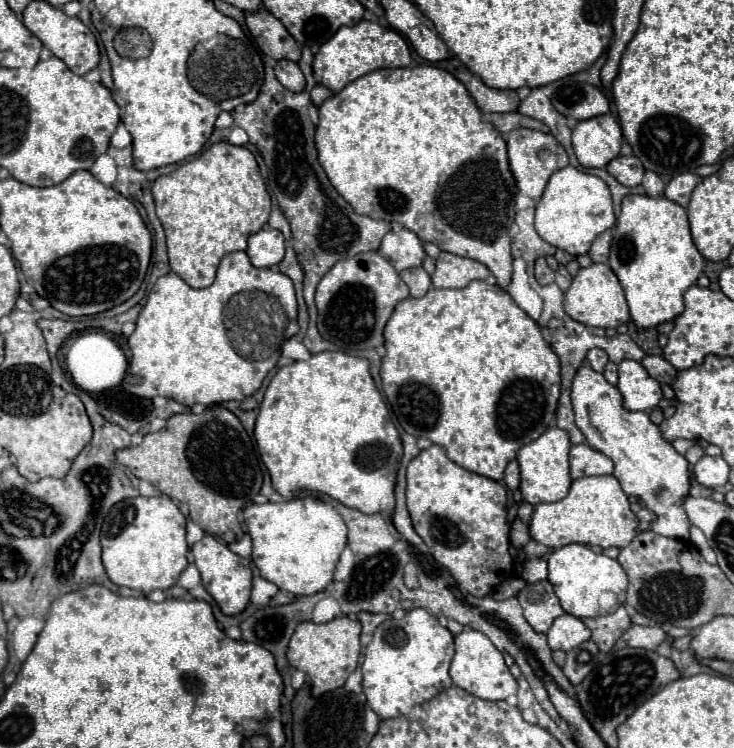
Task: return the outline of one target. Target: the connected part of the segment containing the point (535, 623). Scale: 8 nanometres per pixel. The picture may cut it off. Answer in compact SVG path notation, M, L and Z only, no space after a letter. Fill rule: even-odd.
M548 580L526 584L526 588L518 594L518 602L524 610L524 618L536 632L548 632L552 622L564 614Z

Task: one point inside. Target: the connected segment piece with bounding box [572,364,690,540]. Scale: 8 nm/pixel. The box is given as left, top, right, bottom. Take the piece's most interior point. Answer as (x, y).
(646, 465)

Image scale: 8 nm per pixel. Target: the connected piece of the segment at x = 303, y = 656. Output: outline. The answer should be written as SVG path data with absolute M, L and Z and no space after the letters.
M338 616L326 624L300 622L288 646L288 662L296 670L308 674L312 682L312 696L320 696L328 690L344 686L346 678L356 670L360 656L360 622L350 620L348 616Z

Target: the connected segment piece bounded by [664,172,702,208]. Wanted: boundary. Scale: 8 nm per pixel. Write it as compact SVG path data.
M678 174L678 176L674 176L672 180L670 180L670 184L666 186L666 192L664 192L664 196L666 198L670 198L672 202L676 202L676 204L680 204L680 206L688 206L688 202L690 202L690 196L692 196L692 190L698 186L702 182L702 176L698 176L698 174Z

